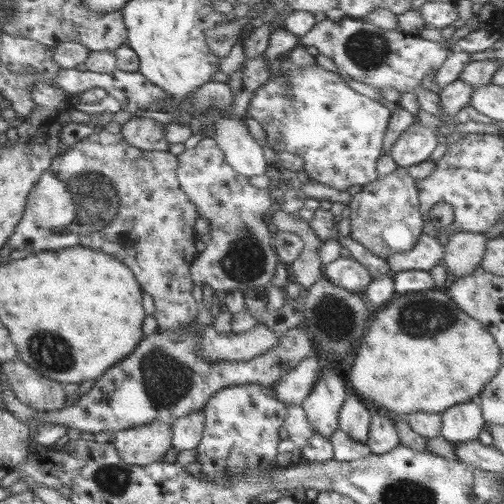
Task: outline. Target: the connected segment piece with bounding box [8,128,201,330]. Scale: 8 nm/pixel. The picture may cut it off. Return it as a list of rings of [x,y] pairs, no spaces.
[[[104,128],[99,133],[91,133],[87,138],[91,144],[87,144],[87,148],[83,150],[79,144],[79,150],[85,154],[87,158],[87,168],[81,172],[65,172],[61,162],[53,161],[53,168],[46,170],[42,174],[40,181],[36,187],[31,191],[28,203],[24,212],[24,217],[19,223],[18,229],[14,232],[14,236],[8,240],[8,244],[13,250],[26,250],[29,254],[43,253],[46,251],[58,251],[59,249],[69,249],[78,247],[87,247],[93,250],[100,250],[110,254],[119,261],[127,264],[134,270],[135,276],[138,278],[139,284],[142,286],[144,292],[147,292],[154,300],[154,312],[151,314],[158,323],[158,328],[162,330],[179,330],[182,326],[193,322],[197,315],[201,313],[201,304],[193,298],[193,278],[191,278],[191,264],[200,255],[197,250],[197,239],[199,235],[195,231],[195,224],[197,218],[200,217],[198,206],[188,197],[188,194],[182,189],[181,183],[178,179],[179,161],[178,156],[171,154],[169,151],[160,150],[143,150],[139,147],[133,146],[126,141],[126,138],[119,133],[111,133]]]

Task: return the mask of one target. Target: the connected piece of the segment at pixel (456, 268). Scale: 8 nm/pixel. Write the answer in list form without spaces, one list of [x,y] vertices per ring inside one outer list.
[[[459,231],[448,237],[443,264],[455,278],[473,274],[483,263],[487,239],[484,233]]]

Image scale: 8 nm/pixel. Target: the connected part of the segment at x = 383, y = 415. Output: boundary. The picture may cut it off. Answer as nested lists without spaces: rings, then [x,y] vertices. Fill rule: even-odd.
[[[382,409],[373,414],[370,439],[367,443],[375,455],[388,454],[401,444],[393,415]]]

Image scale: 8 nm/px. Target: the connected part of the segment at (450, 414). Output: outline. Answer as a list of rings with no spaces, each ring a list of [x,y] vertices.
[[[467,401],[442,412],[441,435],[451,443],[477,441],[485,424],[482,407]]]

